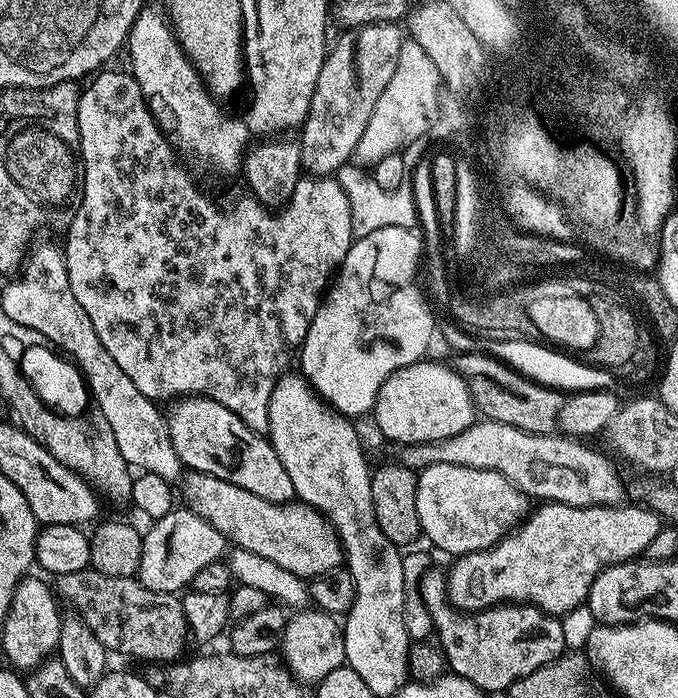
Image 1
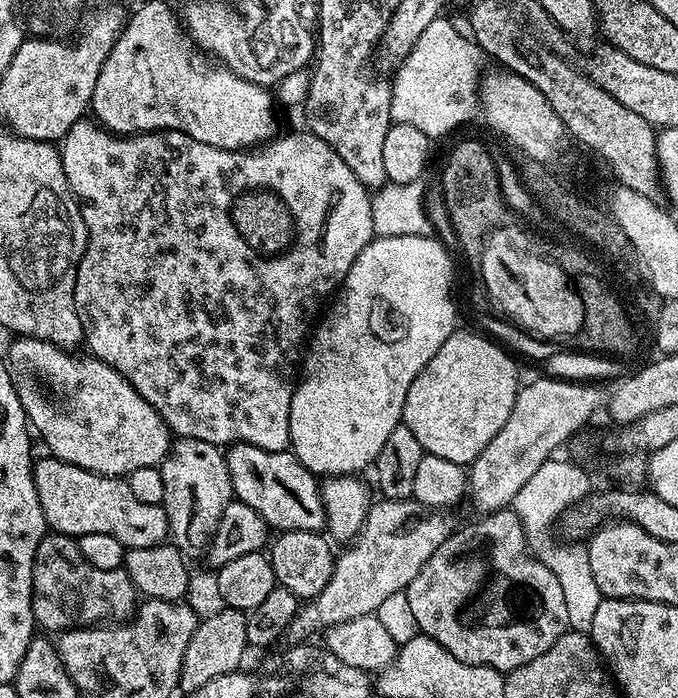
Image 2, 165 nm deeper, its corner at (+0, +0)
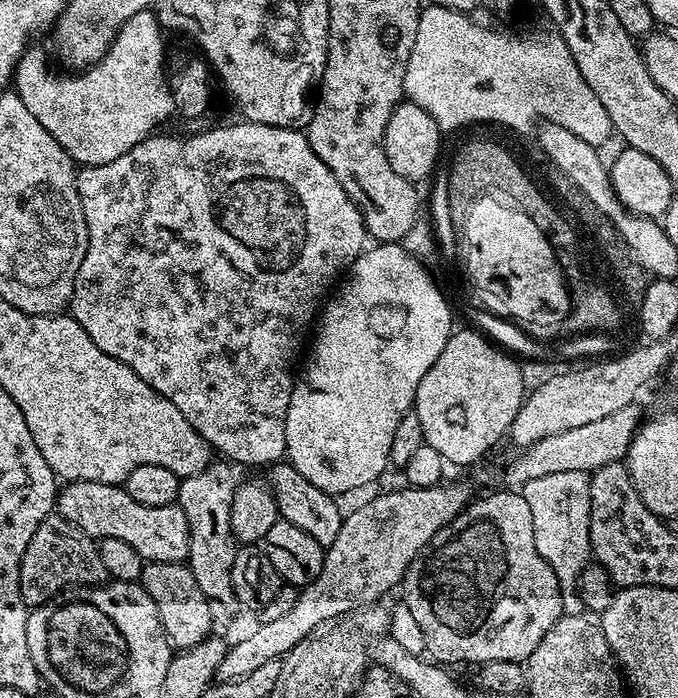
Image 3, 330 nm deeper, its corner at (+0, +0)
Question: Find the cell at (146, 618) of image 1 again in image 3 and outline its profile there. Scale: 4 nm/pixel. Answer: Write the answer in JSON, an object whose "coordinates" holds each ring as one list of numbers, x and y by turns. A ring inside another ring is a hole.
{"coordinates":[[59,514,46,517,34,530,34,538,30,538,30,546,26,546,20,563,20,589,29,609,45,604,65,588,91,586,105,576,97,541]]}

